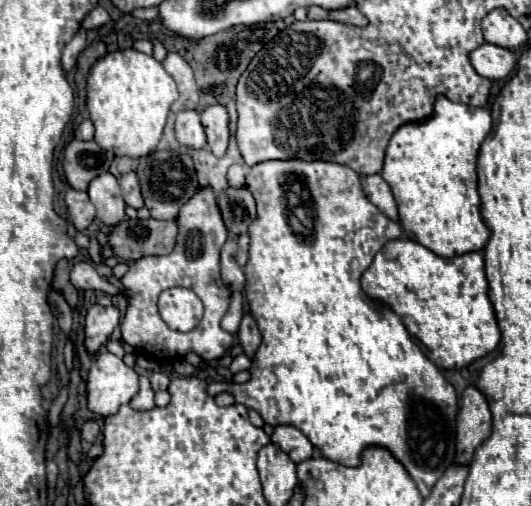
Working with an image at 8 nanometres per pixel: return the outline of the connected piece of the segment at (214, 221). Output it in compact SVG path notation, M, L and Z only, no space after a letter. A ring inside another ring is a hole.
M202 185L180 209L178 215L178 237L172 253L164 257L142 257L130 265L130 271L122 277L122 283L132 297L128 311L120 323L124 343L140 349L140 353L154 355L158 359L178 359L188 351L198 353L204 361L214 361L224 355L232 345L232 335L220 327L220 319L230 305L230 289L220 277L220 249L228 237L224 221L220 217L218 201L210 185ZM168 287L188 287L204 303L204 317L194 331L178 333L172 331L158 313L158 295Z

